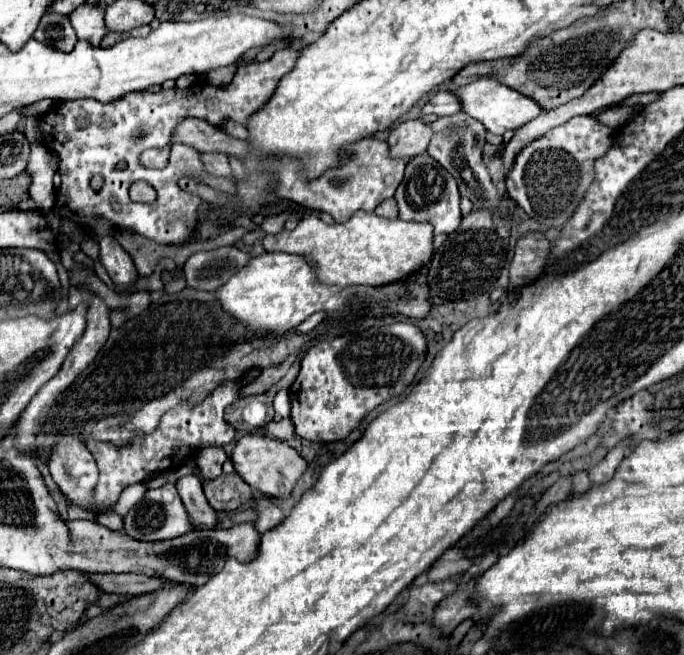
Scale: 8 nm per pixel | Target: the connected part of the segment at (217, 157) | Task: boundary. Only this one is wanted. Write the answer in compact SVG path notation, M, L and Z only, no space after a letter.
M202 154L202 162L210 174L222 176L222 178L232 178L232 170L230 170L226 154Z

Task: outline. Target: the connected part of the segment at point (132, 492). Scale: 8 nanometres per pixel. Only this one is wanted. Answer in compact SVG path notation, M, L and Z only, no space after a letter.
M134 484L134 486L128 486L122 494L120 494L120 498L118 498L118 502L116 502L116 506L112 506L112 510L110 512L114 512L114 514L120 514L120 516L124 516L142 496L144 496L144 492L146 492L146 488L144 488L144 484Z

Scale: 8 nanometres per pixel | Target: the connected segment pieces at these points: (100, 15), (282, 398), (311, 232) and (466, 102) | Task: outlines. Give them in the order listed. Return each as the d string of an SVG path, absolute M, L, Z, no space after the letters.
M82 4L70 14L70 22L80 40L88 40L92 46L98 46L106 36L104 10L94 4Z
M280 390L274 396L274 410L278 414L290 414L290 396L288 396L288 390Z
M356 212L348 222L342 222L342 224L326 224L320 220L318 214L308 214L298 222L298 226L292 232L284 230L280 234L266 234L262 244L268 252L288 252L288 254L300 254L300 256L312 254L318 264L314 272L324 284L336 284L342 288L354 286L354 284L386 286L388 282L408 278L408 274L420 270L424 262L430 262L434 254L434 230L432 230L432 224L428 222L418 224L418 222L406 222L400 218L390 220L374 212Z
M478 78L476 82L470 82L468 86L454 86L450 80L442 84L448 92L456 94L460 104L462 104L462 110L468 112L472 118L476 118L478 122L484 124L484 128L492 134L504 134L506 130L516 130L520 126L524 126L526 122L530 122L532 118L536 118L542 110L540 106L530 100L528 96L522 96L518 94L516 90L500 84L498 80L494 78Z

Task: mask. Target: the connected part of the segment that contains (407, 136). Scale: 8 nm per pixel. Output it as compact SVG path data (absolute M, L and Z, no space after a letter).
M408 120L396 126L388 136L390 158L414 158L424 154L432 138L432 128L422 120Z

